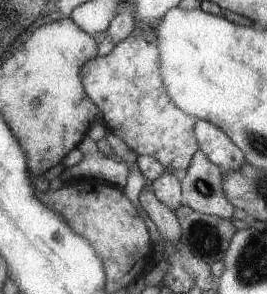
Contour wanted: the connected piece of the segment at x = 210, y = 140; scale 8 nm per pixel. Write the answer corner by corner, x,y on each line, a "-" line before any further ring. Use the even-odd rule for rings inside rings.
197,119
196,137
200,150
220,168
226,171
246,164
245,153
217,125
204,119

